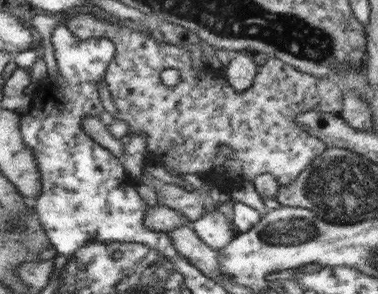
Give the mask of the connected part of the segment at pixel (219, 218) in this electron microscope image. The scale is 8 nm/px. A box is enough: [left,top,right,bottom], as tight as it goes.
[191,210,236,251]

